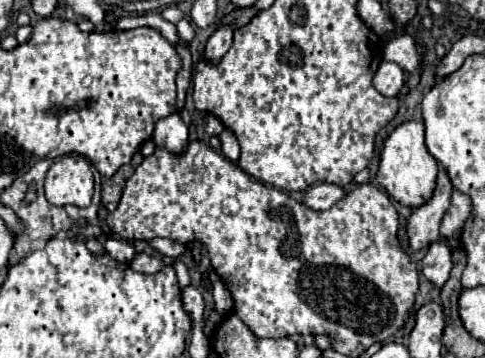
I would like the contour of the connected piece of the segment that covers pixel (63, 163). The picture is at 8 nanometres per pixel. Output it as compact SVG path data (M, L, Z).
M65 155L57 159L45 177L47 201L65 207L89 207L93 197L93 173L91 165L81 155Z

